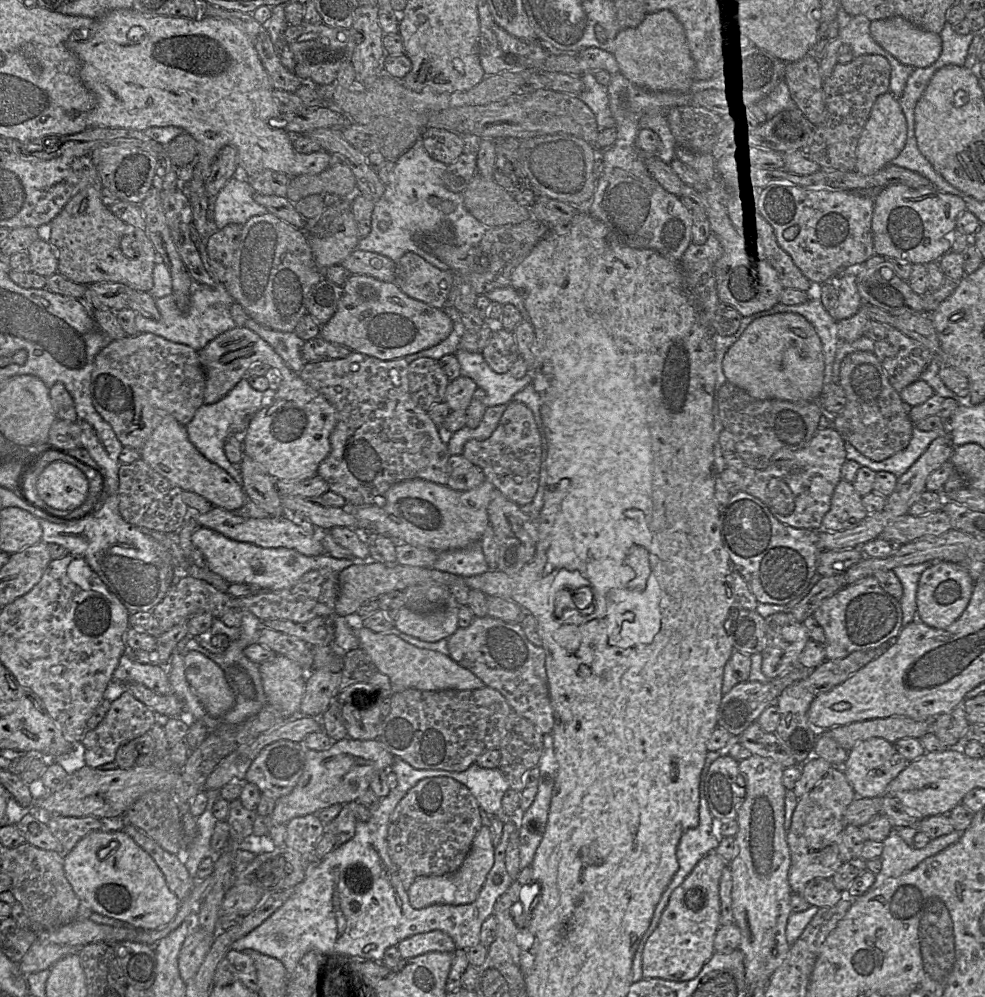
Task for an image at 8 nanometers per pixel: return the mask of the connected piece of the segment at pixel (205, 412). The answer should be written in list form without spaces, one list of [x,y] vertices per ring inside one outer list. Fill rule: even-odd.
[[[249,377],[242,378],[235,387],[221,400],[213,404],[203,404],[195,413],[193,419],[185,426],[189,440],[209,461],[223,468],[237,483],[242,485],[239,465],[230,463],[225,455],[224,445],[227,438],[237,435],[236,429],[249,422],[251,417],[267,404],[267,399],[273,395],[271,390],[257,391],[248,382]]]

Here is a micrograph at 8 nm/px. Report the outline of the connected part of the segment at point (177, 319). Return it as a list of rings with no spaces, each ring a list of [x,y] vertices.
[[[217,283],[213,287],[207,285],[194,285],[188,310],[181,311],[176,304],[174,296],[170,294],[165,297],[155,299],[156,307],[161,315],[160,320],[151,320],[142,316],[140,313],[136,313],[135,325],[140,333],[152,333],[171,342],[188,345],[198,352],[220,334],[237,327],[231,316],[231,307],[234,302],[235,300],[229,294],[224,284]]]

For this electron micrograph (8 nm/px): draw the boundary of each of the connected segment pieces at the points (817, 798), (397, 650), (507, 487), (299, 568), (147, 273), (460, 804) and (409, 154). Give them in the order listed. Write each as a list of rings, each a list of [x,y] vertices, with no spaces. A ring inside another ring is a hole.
[[[831,766],[808,792],[798,799],[786,832],[791,866],[788,881],[792,893],[801,894],[815,878],[831,879],[843,864],[838,850],[838,836],[844,829],[844,815],[856,794],[842,767]]]
[[[354,619],[356,635],[360,647],[370,656],[377,670],[389,677],[393,694],[414,688],[422,691],[439,690],[474,690],[485,687],[485,684],[472,672],[458,665],[449,655],[418,648],[396,633],[377,633]]]
[[[510,402],[490,438],[467,441],[462,455],[480,467],[485,480],[492,483],[507,499],[519,506],[532,502],[539,485],[542,439],[534,415],[525,404]]]
[[[198,527],[191,536],[191,541],[194,547],[202,551],[207,559],[208,569],[212,572],[218,574],[223,579],[225,579],[230,584],[251,584],[258,586],[263,590],[267,591],[280,591],[287,589],[295,585],[306,573],[318,570],[322,568],[328,568],[335,572],[340,573],[342,570],[348,568],[349,566],[360,563],[363,561],[370,560],[360,560],[356,558],[352,559],[337,559],[329,555],[328,553],[323,553],[318,556],[305,556],[300,554],[298,551],[287,548],[262,548],[250,543],[238,542],[225,537],[224,535],[204,527]]]
[[[89,156],[83,157],[85,157],[86,167],[84,167],[82,170],[82,187],[78,188],[78,190],[72,195],[72,197],[64,206],[64,208],[57,214],[57,216],[50,222],[50,224],[43,231],[43,236],[48,240],[48,242],[51,245],[53,245],[57,249],[57,272],[75,283],[80,283],[86,286],[97,282],[118,282],[125,284],[136,291],[149,292],[153,287],[153,268],[159,260],[159,257],[154,249],[153,243],[148,238],[145,229],[139,229],[123,222],[121,219],[116,217],[107,206],[103,204],[101,200],[101,190],[103,188],[103,185],[99,177],[99,174]]]
[[[449,777],[419,781],[400,800],[388,827],[388,852],[403,888],[408,890],[419,876],[456,872],[482,826],[479,804],[465,785]]]
[[[417,140],[416,143],[402,156],[395,161],[393,174],[390,176],[390,182],[385,185],[383,195],[375,201],[374,210],[372,213],[371,231],[370,233],[359,240],[357,249],[362,251],[370,251],[381,254],[397,262],[405,253],[413,252],[436,268],[446,271],[450,267],[439,260],[433,254],[425,251],[420,246],[421,238],[435,238],[437,241],[455,245],[455,246],[477,246],[480,244],[483,236],[488,228],[476,219],[465,207],[463,202],[463,194],[449,191],[443,183],[443,175],[448,165],[432,159],[424,148],[423,141]],[[431,196],[437,196],[441,199],[441,204],[445,200],[449,200],[455,204],[455,210],[452,213],[445,214],[437,207],[430,204]],[[380,221],[388,223],[386,231],[381,231],[378,227]]]

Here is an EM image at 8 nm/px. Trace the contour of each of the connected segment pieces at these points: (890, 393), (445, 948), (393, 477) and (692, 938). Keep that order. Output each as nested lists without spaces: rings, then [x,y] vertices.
[[[858,351],[851,354],[848,354],[842,361],[840,367],[840,380],[839,384],[845,391],[846,394],[846,404],[843,410],[836,414],[836,417],[833,420],[833,426],[844,439],[844,441],[848,441],[852,446],[854,446],[862,455],[865,457],[875,461],[881,462],[883,460],[888,459],[889,457],[893,456],[894,454],[904,450],[910,443],[913,433],[913,423],[910,418],[910,414],[907,414],[902,407],[902,400],[900,397],[899,392],[897,392],[893,386],[891,385],[887,374],[885,373],[883,367],[881,366],[879,360],[877,359],[874,352],[867,352],[867,351]]]
[[[440,930],[413,935],[400,941],[396,947],[403,959],[429,952],[454,953],[456,950],[452,938]]]
[[[359,352],[345,358],[306,362],[299,376],[323,395],[336,410],[336,425],[330,435],[331,451],[320,463],[317,475],[329,485],[329,491],[342,496],[349,507],[377,504],[394,484],[423,479],[445,485],[450,453],[438,433],[438,426],[412,398],[408,379],[409,363],[405,358],[380,360]]]
[[[717,853],[704,856],[673,891],[658,926],[647,939],[642,956],[643,979],[669,981],[694,979],[714,954],[714,939],[720,928],[719,884],[728,863]]]

